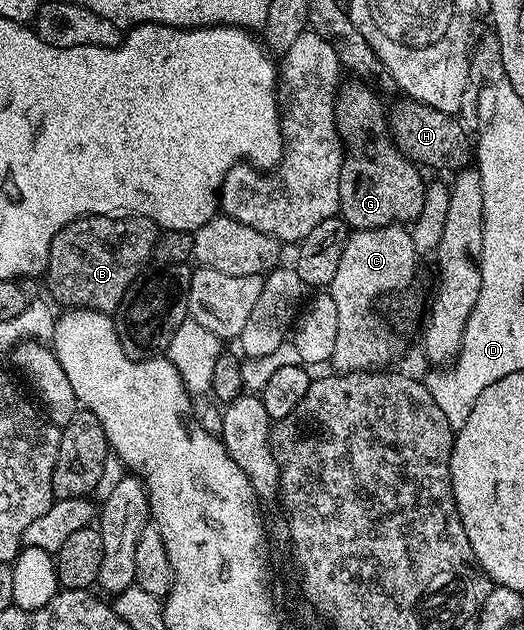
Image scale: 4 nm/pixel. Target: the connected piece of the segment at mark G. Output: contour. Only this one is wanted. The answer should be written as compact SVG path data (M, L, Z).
M356 79L346 80L337 90L335 119L341 143L345 146L345 162L339 175L339 216L353 231L412 223L423 209L425 198L426 182L421 181L422 170L397 149L387 126L386 110L381 110L376 95L370 86Z

